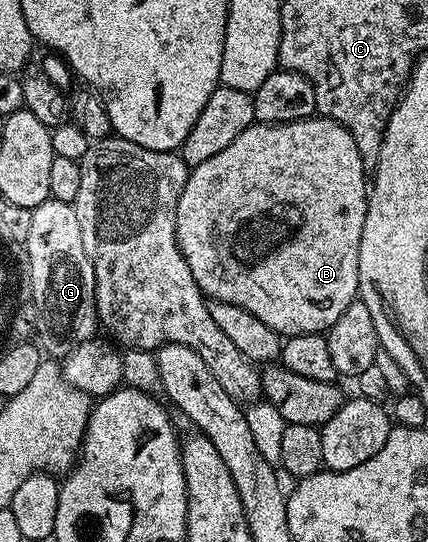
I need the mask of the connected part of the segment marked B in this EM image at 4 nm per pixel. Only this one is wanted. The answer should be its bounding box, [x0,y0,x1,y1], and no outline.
[177,115,369,337]

